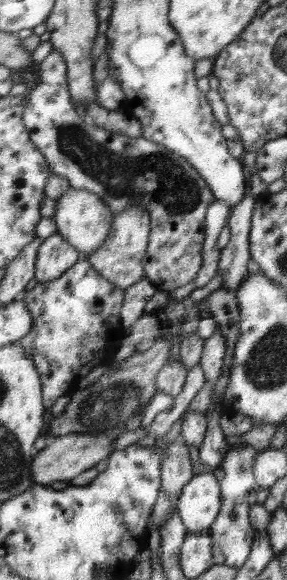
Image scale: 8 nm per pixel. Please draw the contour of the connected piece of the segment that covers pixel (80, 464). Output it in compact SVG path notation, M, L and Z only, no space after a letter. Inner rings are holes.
M65 434L58 436L33 460L33 481L36 485L49 486L52 482L70 481L84 470L95 467L100 460L112 456L116 438L108 434Z

